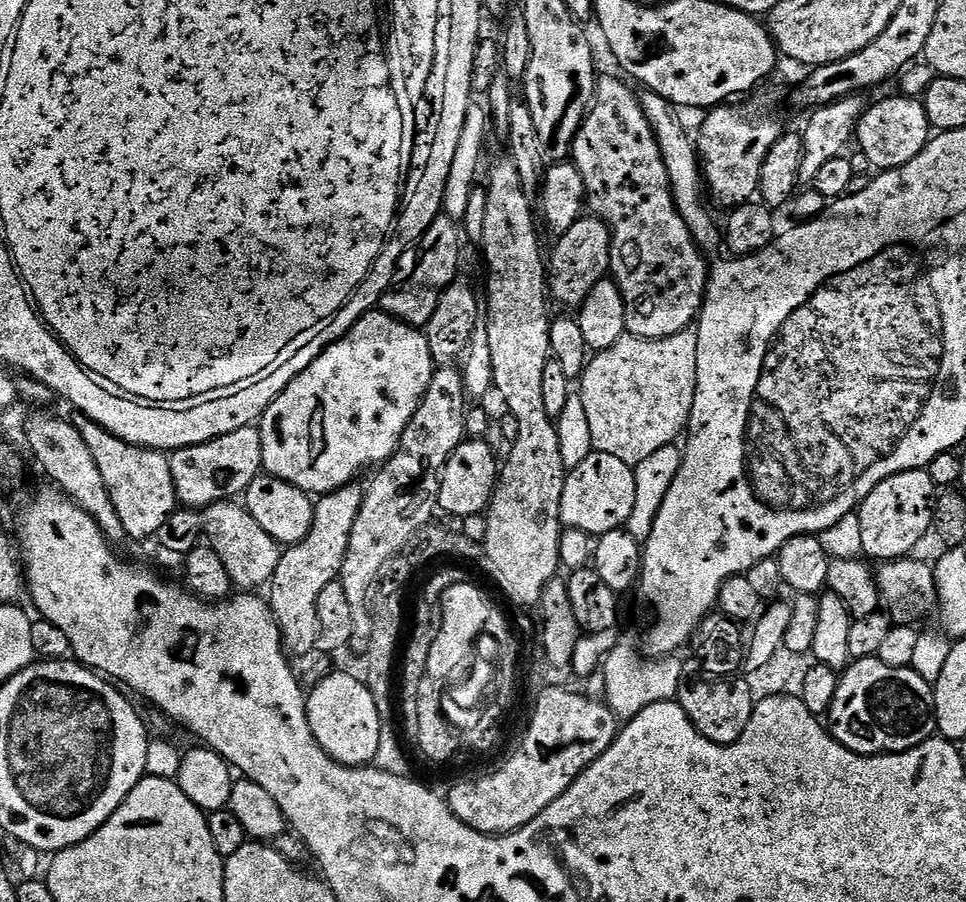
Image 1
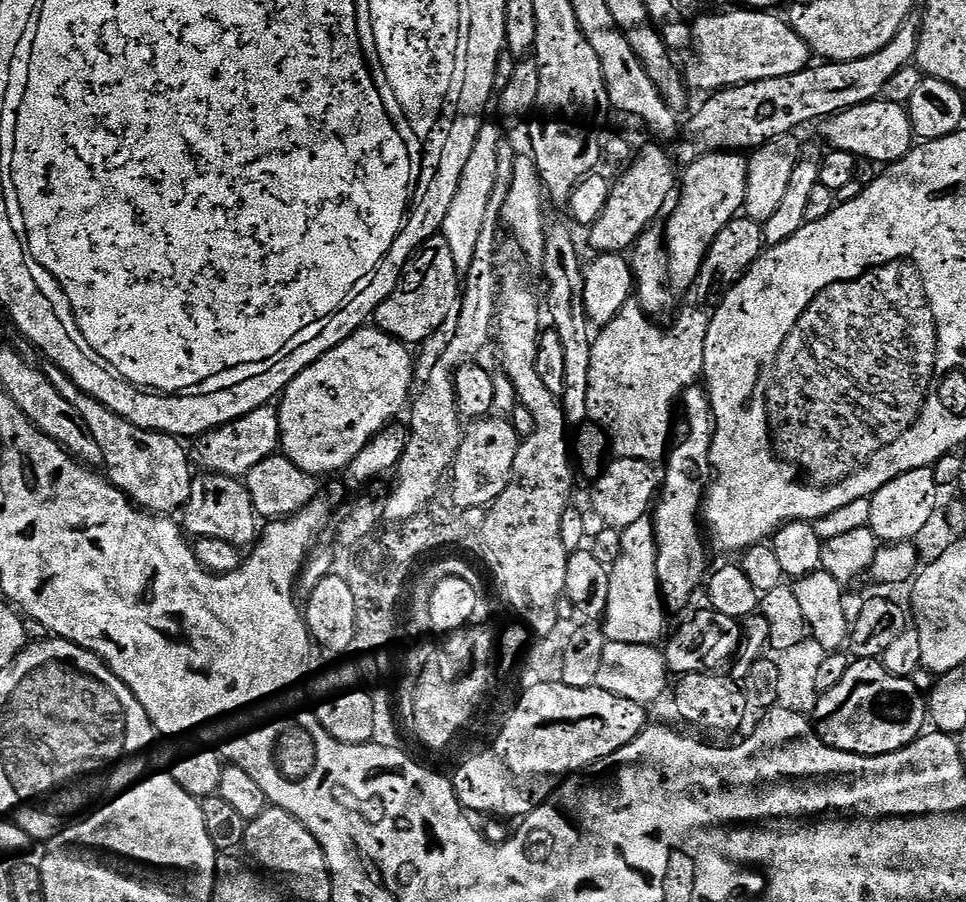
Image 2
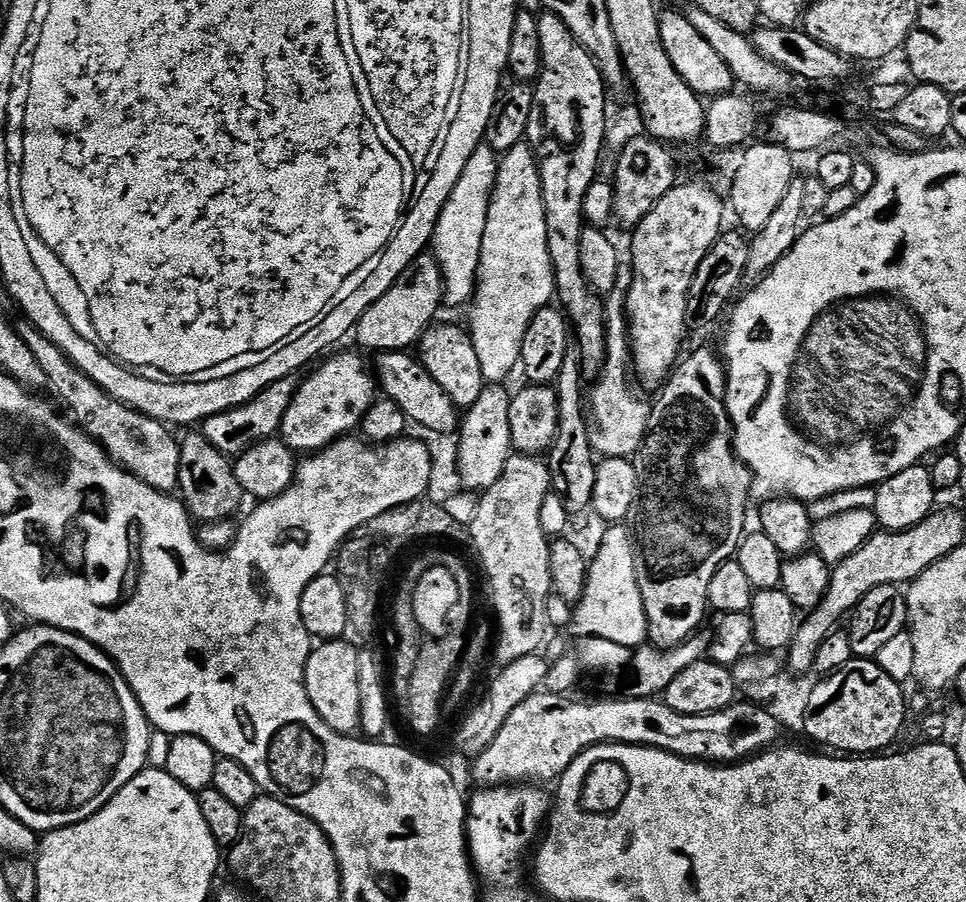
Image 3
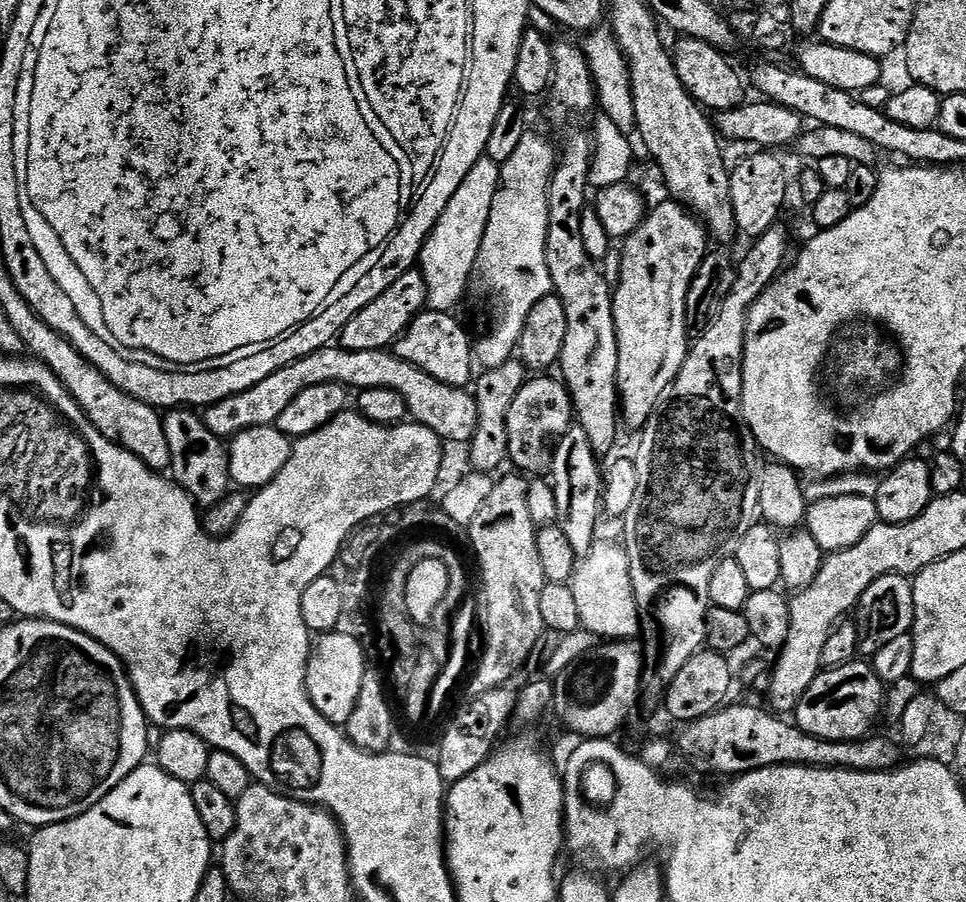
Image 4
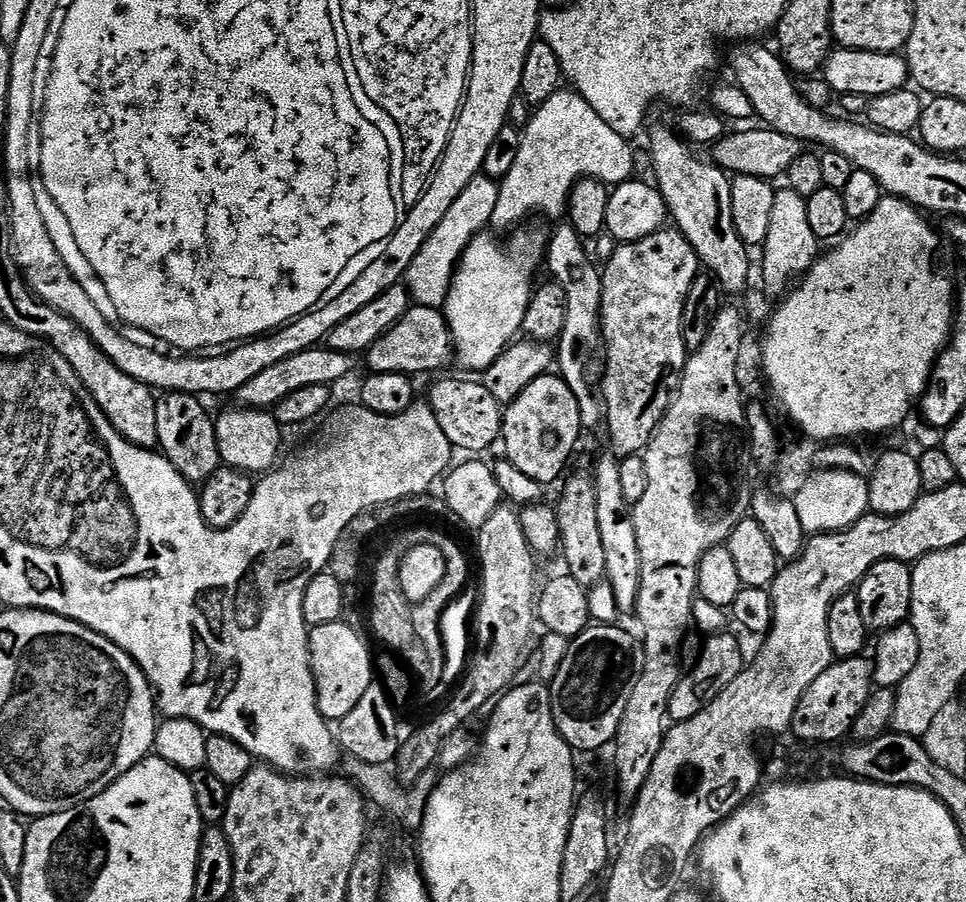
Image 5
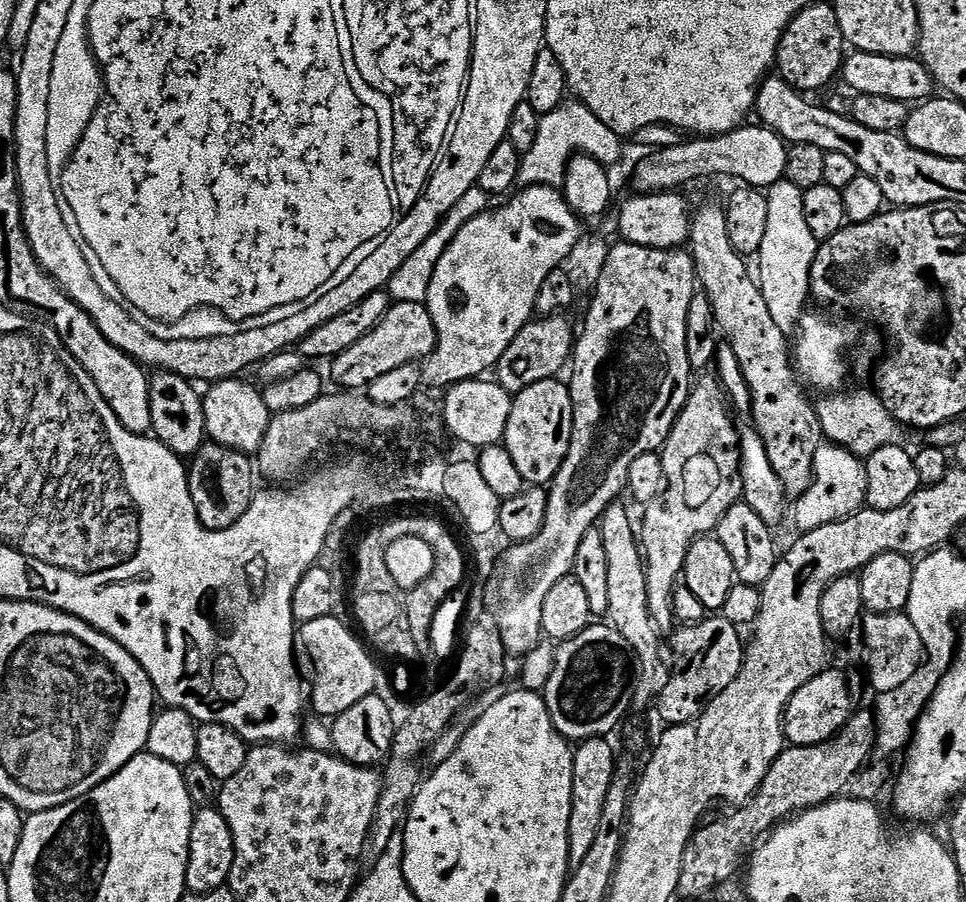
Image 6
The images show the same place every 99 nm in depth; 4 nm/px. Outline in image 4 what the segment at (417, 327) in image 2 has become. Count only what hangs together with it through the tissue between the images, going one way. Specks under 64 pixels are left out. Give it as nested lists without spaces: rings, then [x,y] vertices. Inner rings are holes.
[[[413,270],[402,274],[382,295],[374,298],[374,302],[370,302],[359,314],[350,318],[350,322],[344,324],[338,337],[339,347],[346,350],[391,349],[414,322],[414,318],[425,311],[427,302],[426,278],[422,273]]]

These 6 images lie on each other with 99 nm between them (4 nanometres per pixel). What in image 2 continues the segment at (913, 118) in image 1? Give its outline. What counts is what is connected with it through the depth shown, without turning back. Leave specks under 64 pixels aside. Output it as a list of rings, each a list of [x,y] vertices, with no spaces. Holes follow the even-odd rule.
[[[882,98],[827,116],[825,120],[819,121],[819,128],[829,149],[849,152],[851,156],[860,160],[870,160],[876,166],[896,164],[914,147],[912,123],[908,117],[907,107],[886,102]]]

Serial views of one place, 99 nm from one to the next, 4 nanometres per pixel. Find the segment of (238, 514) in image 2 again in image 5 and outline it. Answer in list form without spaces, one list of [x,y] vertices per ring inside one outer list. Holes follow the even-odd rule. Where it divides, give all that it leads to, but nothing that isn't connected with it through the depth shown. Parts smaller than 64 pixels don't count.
[[[168,392],[156,402],[158,414],[158,448],[184,479],[193,485],[203,485],[222,466],[216,421],[200,405],[201,397],[190,392]]]

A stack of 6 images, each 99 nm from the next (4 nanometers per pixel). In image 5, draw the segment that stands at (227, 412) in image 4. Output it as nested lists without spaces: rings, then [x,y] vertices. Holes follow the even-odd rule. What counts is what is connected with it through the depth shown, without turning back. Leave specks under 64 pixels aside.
[[[327,346],[307,348],[290,358],[282,358],[282,362],[274,362],[274,366],[266,366],[262,374],[254,374],[250,382],[246,382],[234,393],[234,404],[237,408],[257,408],[272,410],[276,405],[290,398],[294,390],[306,390],[306,386],[336,386],[352,372],[353,357],[347,352],[336,352]],[[464,379],[468,380],[438,381],[429,390],[426,402],[434,410],[434,418],[438,418],[438,426],[442,426],[446,438],[450,438],[453,449],[461,453],[478,451],[484,454],[495,440],[497,443],[501,439],[505,409],[479,379]]]

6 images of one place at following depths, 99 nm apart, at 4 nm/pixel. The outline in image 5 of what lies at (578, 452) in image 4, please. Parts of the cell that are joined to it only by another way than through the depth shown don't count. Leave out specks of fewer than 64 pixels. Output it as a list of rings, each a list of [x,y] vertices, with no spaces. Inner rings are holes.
[[[580,474],[565,479],[560,502],[556,504],[559,514],[561,553],[566,564],[565,571],[590,590],[605,579],[606,554],[599,537],[596,485],[591,477]]]

